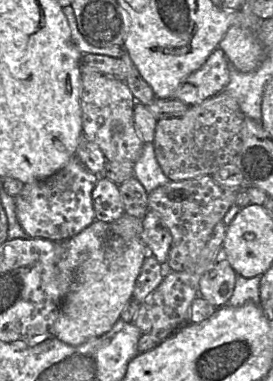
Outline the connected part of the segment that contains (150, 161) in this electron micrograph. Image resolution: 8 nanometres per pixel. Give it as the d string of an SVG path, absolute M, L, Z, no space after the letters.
M152 142L143 144L142 153L133 164L133 172L147 193L170 181L156 160Z

